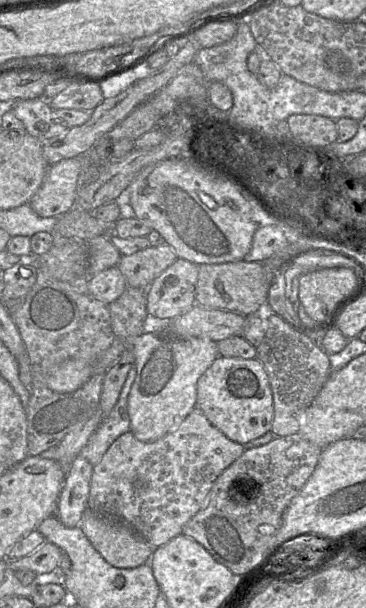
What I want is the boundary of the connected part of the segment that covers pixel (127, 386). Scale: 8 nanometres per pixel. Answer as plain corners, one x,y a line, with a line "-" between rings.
133,367
127,375
118,401
112,411
103,418
80,451
79,455
83,456
93,466
100,462
106,451
119,436
130,431
128,397
135,377
136,369

